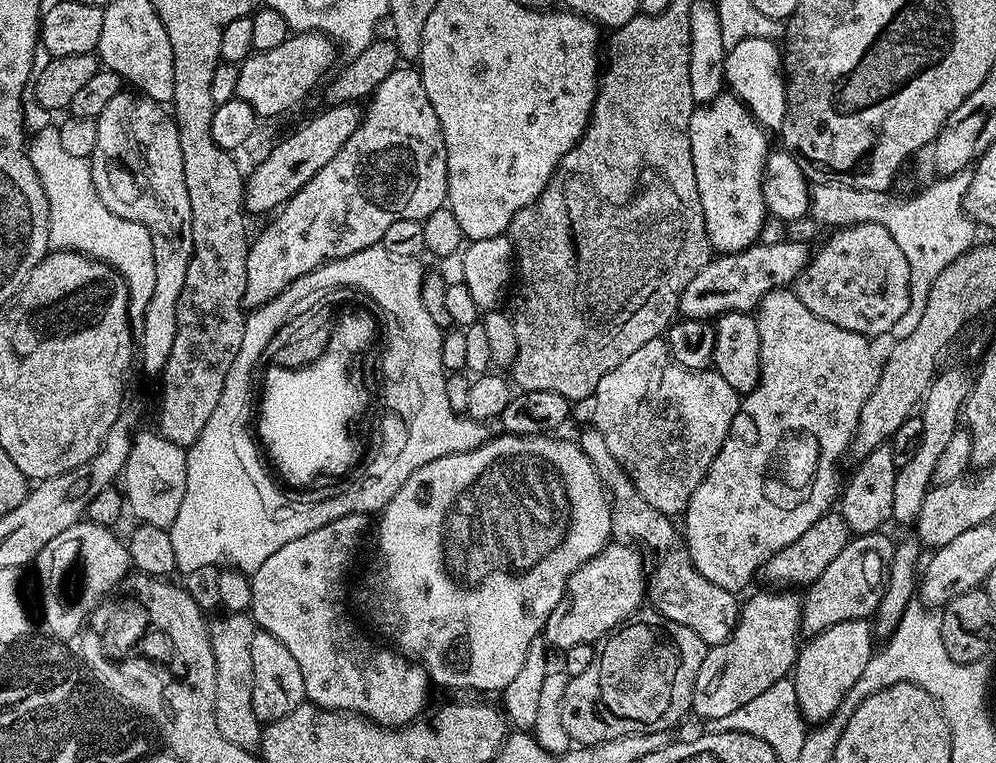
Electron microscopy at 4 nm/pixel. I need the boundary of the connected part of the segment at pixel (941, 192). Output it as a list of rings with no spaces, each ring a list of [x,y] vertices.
[[[968,170],[941,176],[909,200],[895,200],[888,192],[862,190],[833,180],[815,183],[809,191],[811,219],[828,224],[830,228],[843,227],[846,222],[844,212],[856,211],[857,221],[886,226],[894,242],[898,242],[902,249],[906,266],[910,266],[910,306],[906,306],[906,314],[901,320],[894,322],[890,333],[893,341],[906,338],[906,334],[914,334],[922,318],[922,310],[926,310],[926,298],[934,278],[938,278],[938,274],[942,274],[954,258],[966,254],[977,239],[977,225],[964,208],[964,195],[971,181],[972,173]]]

